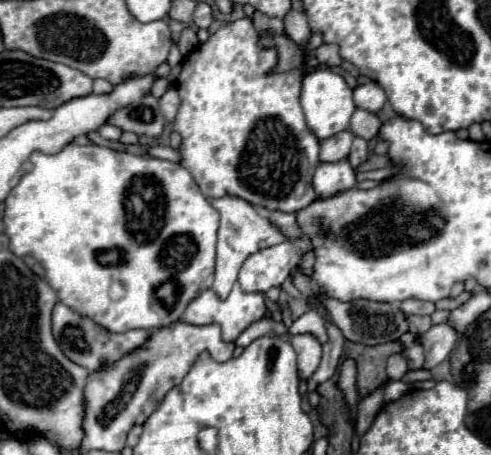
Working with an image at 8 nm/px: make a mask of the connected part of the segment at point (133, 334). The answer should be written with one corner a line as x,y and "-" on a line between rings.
57,302
55,308
53,308
53,336
55,336
59,348
63,350
63,354
69,360
73,360
75,364
87,368
89,372
95,372
103,364
111,364
115,360
119,360
121,356
125,356
127,352
131,352
133,348
141,346
149,338
149,332
129,330
129,332
123,332
123,334
115,334
115,332
109,332
109,330
97,326
93,320
73,312
63,302

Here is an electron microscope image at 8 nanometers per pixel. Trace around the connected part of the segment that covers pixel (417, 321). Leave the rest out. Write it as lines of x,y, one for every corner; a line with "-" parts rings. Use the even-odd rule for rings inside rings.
409,316
409,330
411,332
427,332
433,326
431,316

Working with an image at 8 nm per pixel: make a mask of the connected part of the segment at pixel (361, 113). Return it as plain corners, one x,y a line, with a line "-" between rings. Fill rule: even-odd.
355,110
351,116
351,132
363,140
373,140
379,134
381,120
377,114
367,110

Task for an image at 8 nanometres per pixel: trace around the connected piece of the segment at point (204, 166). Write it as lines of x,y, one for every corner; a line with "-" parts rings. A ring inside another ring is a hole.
249,18
231,22
223,28
219,28
215,34
211,34
211,38
205,44
197,46
189,56
185,56
183,70
181,70
181,76
177,80
177,90
181,92
181,106
179,106
179,112
175,116
173,128
183,138
183,146
179,150
181,156
183,156
181,166
187,168
193,174
193,178
199,184
205,198
221,198
221,196
233,194
233,196
239,196
239,198
251,202
253,206
261,206
261,208
267,208
267,210
281,210
281,212
303,210
305,206
309,206
317,198
317,194
313,190
313,184
311,184
311,178
313,178
313,170
319,164
319,138
309,130
309,126
305,122
305,116
303,116
303,110
301,110
301,102
299,102
301,86
303,86
303,72
299,68
289,70
289,72
275,72
273,68
277,66
277,62
279,62
277,48
263,48
261,46
259,34
253,28
253,22

